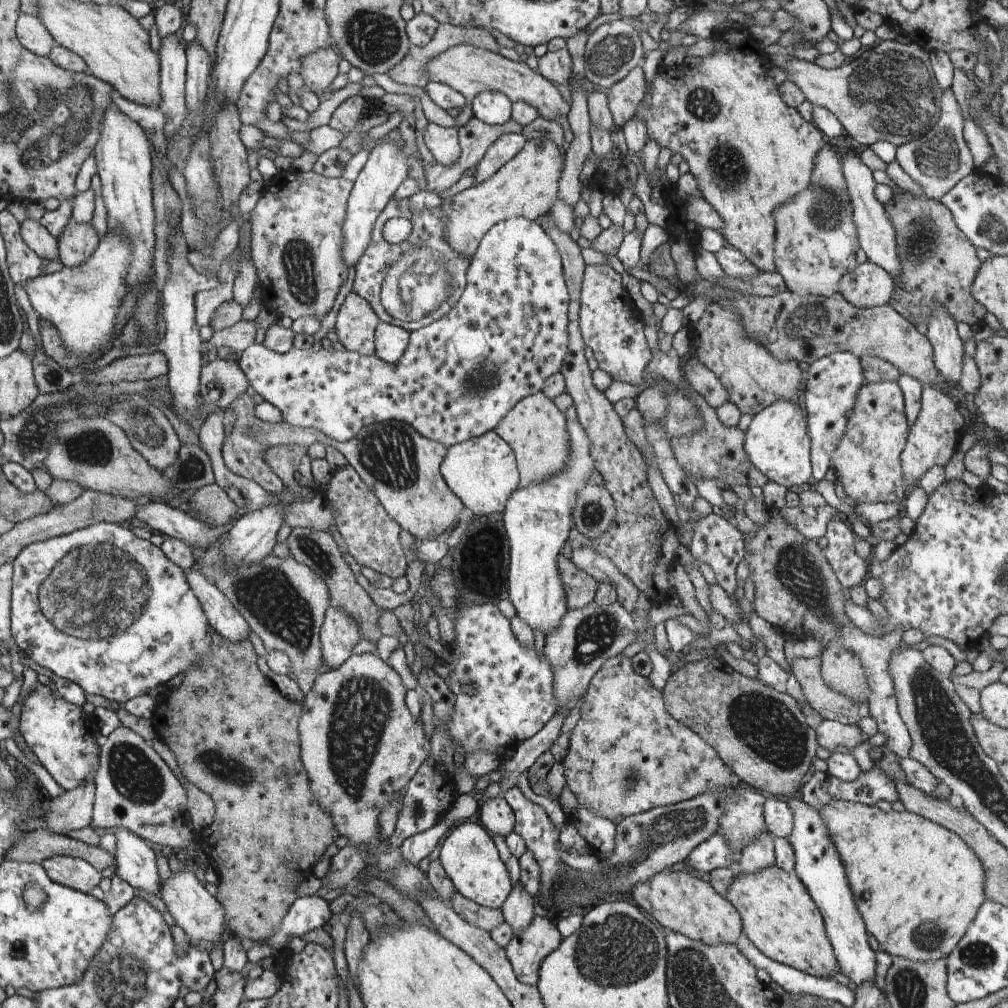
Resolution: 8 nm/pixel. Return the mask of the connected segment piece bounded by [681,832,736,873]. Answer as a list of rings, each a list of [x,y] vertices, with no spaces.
[[[718,832],[696,845],[681,866],[710,873],[722,867],[736,867],[736,860],[731,848],[726,844],[725,836]]]

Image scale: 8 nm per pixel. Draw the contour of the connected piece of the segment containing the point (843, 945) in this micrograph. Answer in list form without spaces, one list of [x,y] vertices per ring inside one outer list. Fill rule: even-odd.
[[[789,798],[793,814],[793,827],[787,836],[795,854],[794,870],[801,883],[810,893],[825,920],[825,929],[834,949],[840,972],[857,986],[876,976],[876,954],[868,943],[868,931],[862,915],[853,899],[853,892],[846,876],[845,864],[841,861],[836,845],[832,842],[828,827],[819,810],[798,798]]]

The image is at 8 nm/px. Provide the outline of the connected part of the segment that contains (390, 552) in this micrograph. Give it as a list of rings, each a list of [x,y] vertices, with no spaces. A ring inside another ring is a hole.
[[[349,464],[334,470],[327,485],[326,500],[335,508],[335,524],[348,545],[349,553],[360,566],[372,568],[390,578],[400,578],[406,572],[406,556],[400,544],[399,521],[383,507],[375,491]]]

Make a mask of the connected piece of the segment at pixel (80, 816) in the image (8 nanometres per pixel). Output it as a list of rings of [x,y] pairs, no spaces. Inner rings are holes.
[[[88,776],[84,784],[52,799],[50,809],[43,818],[46,829],[57,835],[67,835],[72,831],[90,827],[94,816],[94,802],[94,776]]]

